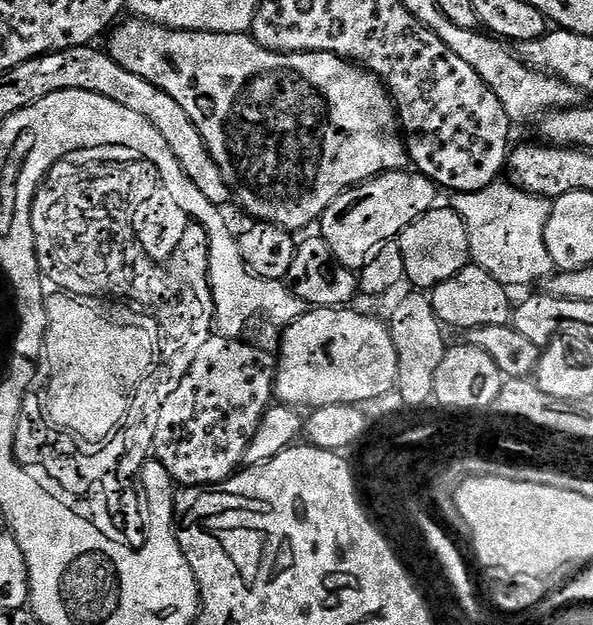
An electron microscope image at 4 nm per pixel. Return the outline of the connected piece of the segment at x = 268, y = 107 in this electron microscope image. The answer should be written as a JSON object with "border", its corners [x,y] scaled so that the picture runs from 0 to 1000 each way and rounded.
{"border":[[[234,30],[221,32],[211,40],[197,38],[187,48],[180,61],[182,72],[179,70],[182,90],[206,101],[212,114],[246,126],[246,133],[260,133],[260,139],[273,139],[273,146],[290,154],[307,170],[307,178],[314,178],[314,184],[327,190],[327,203],[341,216],[344,234],[371,264],[374,286],[381,286],[390,314],[425,346],[427,355],[467,360],[487,370],[513,366],[518,360],[531,362],[540,346],[556,331],[556,325],[563,325],[563,318],[570,318],[570,312],[577,312],[582,302],[594,302],[614,290],[622,290],[639,277],[664,277],[690,269],[688,234],[678,218],[675,195],[668,186],[668,170],[654,154],[646,130],[629,117],[622,117],[619,110],[562,85],[464,85],[442,75],[418,53],[336,53],[282,46]]]}

